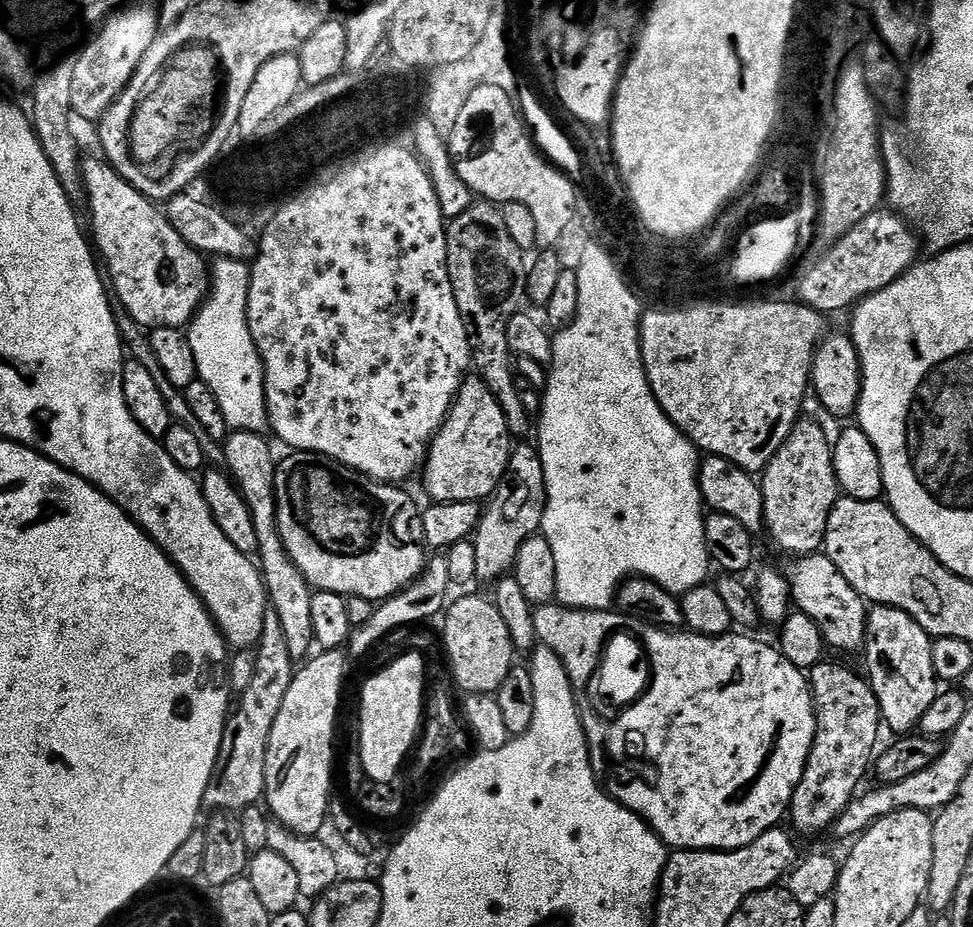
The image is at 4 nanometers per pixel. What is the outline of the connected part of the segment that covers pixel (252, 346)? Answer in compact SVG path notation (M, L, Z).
M217 257L210 268L210 287L200 309L187 325L190 350L194 350L199 380L218 398L229 429L250 430L261 434L269 431L264 363L248 325L248 279L251 269L245 261Z

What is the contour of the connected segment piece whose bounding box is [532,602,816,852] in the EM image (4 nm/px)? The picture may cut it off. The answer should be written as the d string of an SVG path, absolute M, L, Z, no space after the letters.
M559 602L539 605L533 611L532 616L537 641L543 647L554 650L554 654L558 654L572 683L572 691L577 694L583 693L587 689L590 678L596 672L598 653L603 649L608 637L618 630L619 624L629 624L634 630L638 630L638 635L644 636L644 640L648 640L648 648L652 648L652 660L656 660L656 684L652 684L652 692L648 693L648 700L644 700L644 704L638 705L621 721L614 721L610 725L605 723L589 725L586 730L588 755L591 757L592 767L597 769L602 777L602 784L608 795L644 819L648 823L648 827L668 845L669 849L689 852L733 852L735 848L750 846L750 842L754 842L754 838L777 827L783 821L780 820L783 816L785 819L794 790L806 770L806 762L816 733L816 711L812 701L812 686L805 669L790 663L780 653L779 647L772 645L771 648L770 645L755 640L752 634L703 636L697 632L669 630L657 627L652 623L629 619L627 615L616 610L577 610L565 608Z

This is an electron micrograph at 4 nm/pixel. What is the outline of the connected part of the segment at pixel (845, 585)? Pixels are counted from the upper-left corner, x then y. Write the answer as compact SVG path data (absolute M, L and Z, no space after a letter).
M809 554L793 561L786 568L793 605L818 622L818 630L822 630L822 638L829 649L859 653L864 647L864 631L868 625L868 608L864 597L853 590L846 578L842 578L838 566L834 566L828 556Z

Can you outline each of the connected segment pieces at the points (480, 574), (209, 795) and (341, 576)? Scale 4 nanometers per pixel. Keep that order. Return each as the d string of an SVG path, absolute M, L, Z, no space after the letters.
M528 444L513 447L508 458L508 469L483 509L479 524L471 537L474 555L478 558L476 580L496 582L507 577L516 567L522 542L541 531L544 522L544 504L548 491L544 485L544 471L539 451Z
M271 606L266 610L266 618L262 622L260 643L255 649L256 663L254 676L250 686L239 693L240 705L228 717L228 725L222 734L222 746L218 750L218 762L214 766L214 774L206 786L204 808L208 810L237 810L248 808L265 799L266 786L266 746L270 742L270 730L274 730L274 718L278 718L278 710L282 710L282 702L286 699L286 690L290 690L290 682L294 675L294 661L290 658L290 650L286 650L286 634L282 631L282 622L278 622L278 614Z
M293 451L288 455L292 456L286 457L285 460L283 457L276 466L276 525L280 531L282 542L290 554L290 558L298 566L298 570L306 577L313 589L321 592L333 592L345 598L357 596L358 598L368 599L373 602L383 602L395 596L397 592L401 592L413 580L419 578L424 572L424 565L426 563L425 549L420 544L421 549L416 544L403 544L402 541L396 540L395 534L392 533L392 528L410 527L412 519L415 521L418 516L418 508L412 505L411 498L400 489L403 487L397 486L392 482L371 480L368 476L363 476L362 473L356 472L352 468L329 466L327 463L321 462L314 452Z

